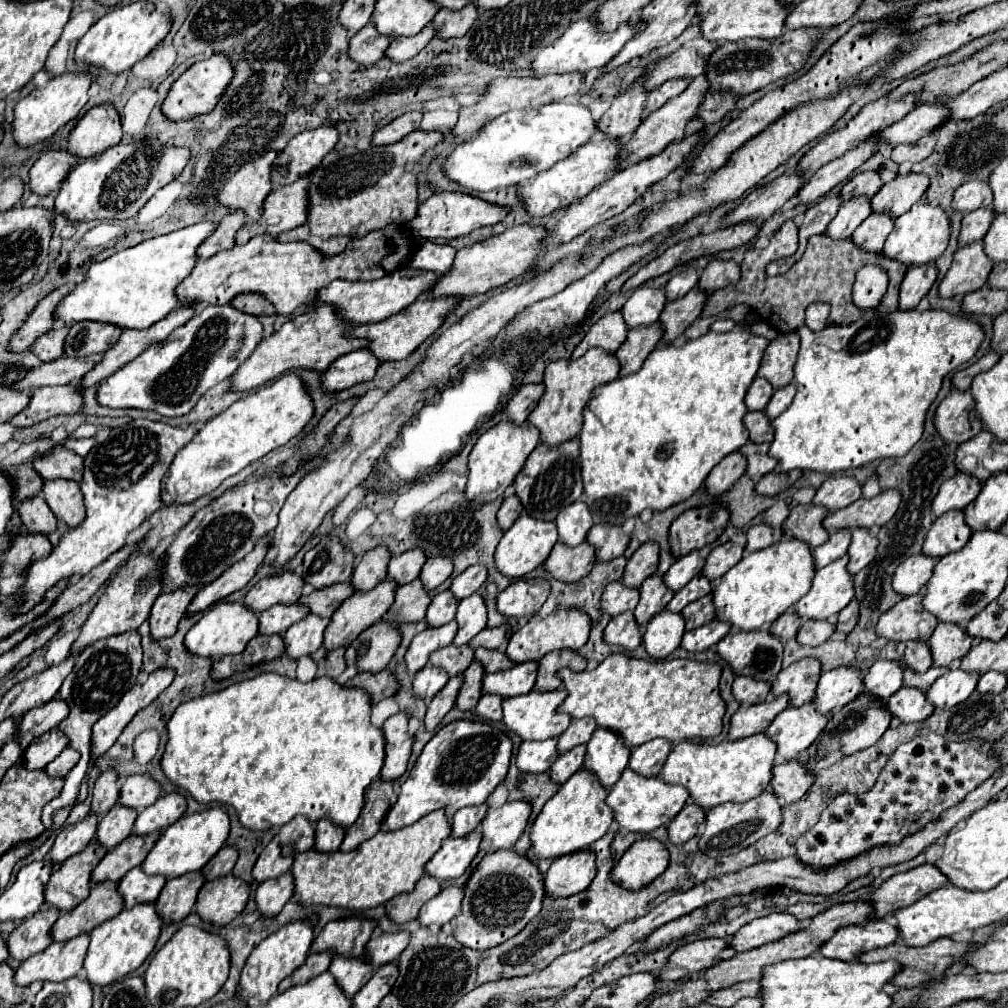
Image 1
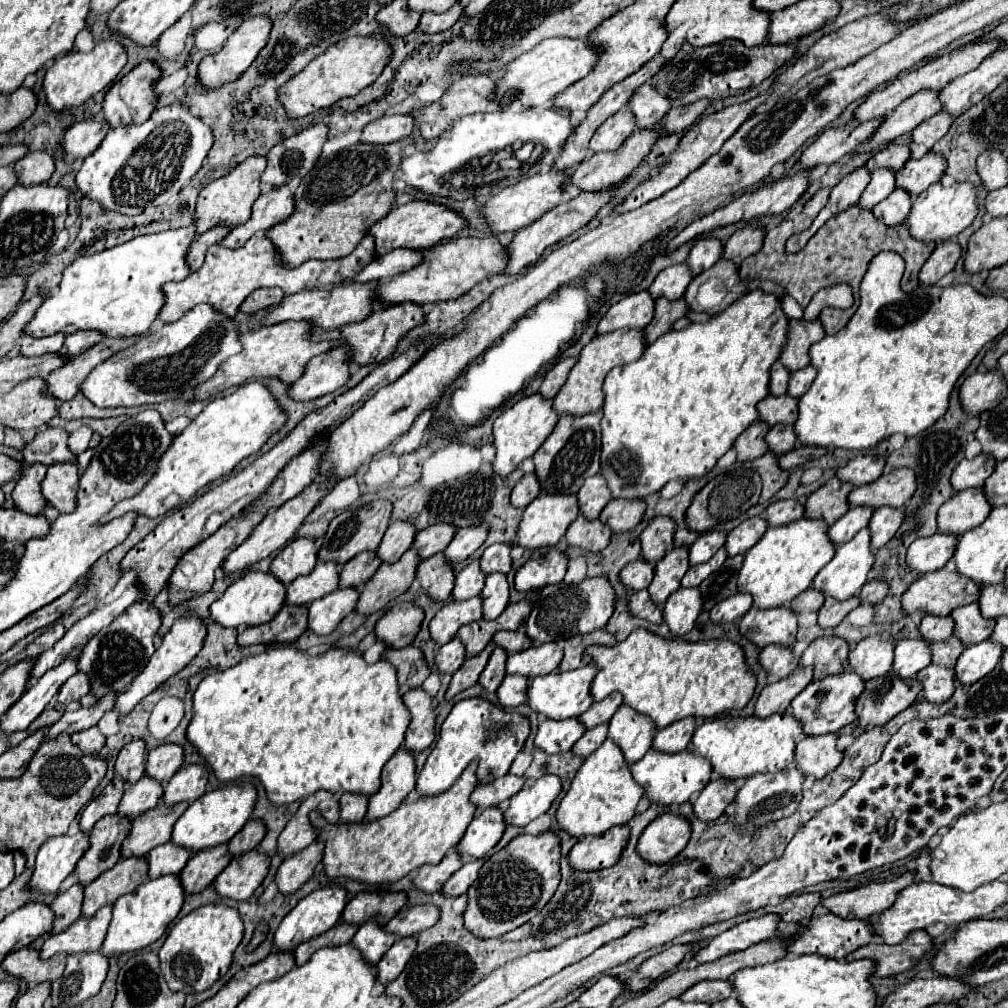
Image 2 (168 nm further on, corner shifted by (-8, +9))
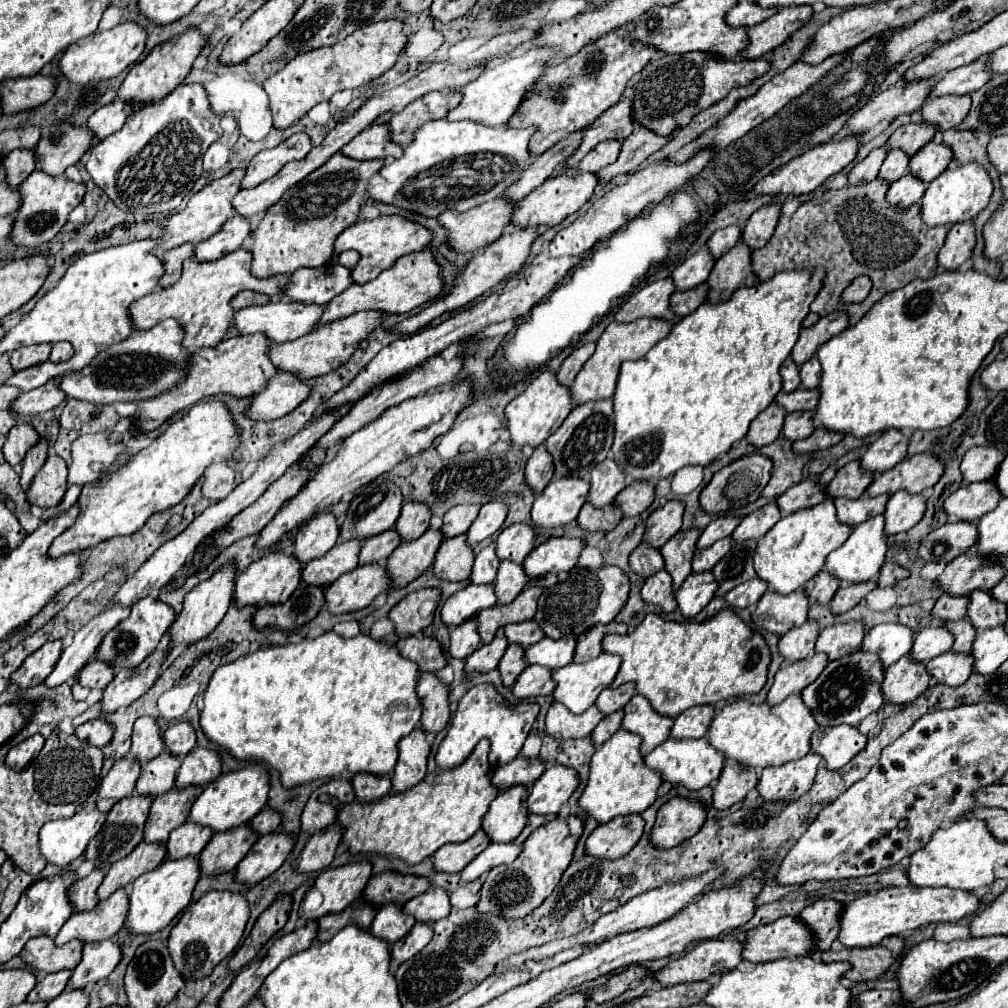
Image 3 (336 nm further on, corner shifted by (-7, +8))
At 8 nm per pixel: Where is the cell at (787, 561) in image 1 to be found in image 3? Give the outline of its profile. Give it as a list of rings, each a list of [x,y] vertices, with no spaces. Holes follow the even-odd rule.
[[[826,499],[814,507],[784,515],[758,543],[758,549],[754,555],[756,573],[758,577],[768,581],[772,591],[778,591],[782,595],[798,591],[816,573],[822,571],[828,553],[838,549],[848,539],[850,533],[852,533],[852,527],[838,521],[832,499]]]

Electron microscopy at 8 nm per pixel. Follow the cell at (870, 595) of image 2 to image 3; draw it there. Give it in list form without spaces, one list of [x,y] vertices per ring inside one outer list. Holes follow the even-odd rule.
[[[886,561],[882,565],[882,571],[880,571],[880,581],[878,581],[878,587],[888,587],[888,585],[894,585],[898,583],[900,579],[906,579],[908,577],[908,569],[900,567],[898,563],[892,563],[892,561]]]

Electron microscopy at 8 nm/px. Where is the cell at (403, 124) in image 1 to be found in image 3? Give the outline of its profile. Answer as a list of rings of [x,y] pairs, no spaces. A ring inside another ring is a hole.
[[[370,125],[362,133],[358,133],[348,145],[344,145],[342,155],[350,159],[386,159],[386,157],[400,157],[402,147],[396,143],[388,143],[388,125]]]

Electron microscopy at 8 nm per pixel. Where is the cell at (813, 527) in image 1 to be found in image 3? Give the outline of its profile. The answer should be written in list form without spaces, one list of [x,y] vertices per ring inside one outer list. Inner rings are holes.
[[[850,461],[836,473],[836,477],[830,481],[826,491],[828,491],[830,499],[836,499],[836,497],[858,499],[860,495],[864,495],[866,487],[872,483],[872,479],[874,479],[874,473],[864,471],[860,467],[860,461]]]

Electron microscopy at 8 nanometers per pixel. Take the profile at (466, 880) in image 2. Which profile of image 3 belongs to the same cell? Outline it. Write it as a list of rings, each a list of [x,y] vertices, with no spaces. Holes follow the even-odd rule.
[[[490,843],[472,863],[468,863],[468,867],[464,867],[460,877],[464,881],[474,881],[474,879],[482,877],[484,873],[488,873],[490,869],[494,869],[498,865],[512,863],[520,855],[520,851],[522,851],[522,845],[514,845],[514,843]]]

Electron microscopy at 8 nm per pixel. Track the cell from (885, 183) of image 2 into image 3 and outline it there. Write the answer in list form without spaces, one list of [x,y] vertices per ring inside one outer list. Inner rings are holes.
[[[892,149],[888,151],[888,157],[880,167],[880,177],[888,179],[888,183],[894,183],[908,171],[908,163],[910,163],[910,157],[902,149]]]

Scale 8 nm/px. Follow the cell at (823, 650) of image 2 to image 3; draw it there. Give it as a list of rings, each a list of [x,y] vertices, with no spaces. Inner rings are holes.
[[[862,621],[836,623],[820,631],[820,637],[816,641],[816,651],[824,651],[826,655],[830,655],[830,661],[834,661],[840,659],[842,655],[856,651],[862,645],[864,635],[866,635],[866,625]]]

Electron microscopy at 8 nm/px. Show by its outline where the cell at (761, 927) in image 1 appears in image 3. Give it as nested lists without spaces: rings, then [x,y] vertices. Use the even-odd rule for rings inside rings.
[[[708,939],[700,941],[694,949],[684,953],[682,957],[670,961],[660,971],[654,973],[660,987],[674,987],[680,983],[694,983],[694,981],[708,981],[710,977],[724,975],[732,971],[740,963],[740,941],[720,941],[720,939]]]

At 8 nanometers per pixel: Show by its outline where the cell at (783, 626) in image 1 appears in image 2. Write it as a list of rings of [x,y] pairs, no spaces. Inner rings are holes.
[[[809,588],[809,590],[801,592],[801,594],[791,602],[791,610],[793,610],[795,614],[801,614],[801,612],[817,612],[817,610],[821,608],[823,600],[825,600],[825,596],[823,596],[821,592]]]

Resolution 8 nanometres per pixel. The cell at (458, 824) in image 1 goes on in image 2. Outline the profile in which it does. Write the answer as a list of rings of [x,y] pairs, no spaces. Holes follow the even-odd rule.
[[[505,774],[485,786],[477,786],[475,792],[471,794],[471,802],[479,810],[499,806],[499,804],[507,802],[513,794],[517,794],[517,790],[521,790],[523,784],[525,784],[525,778]]]

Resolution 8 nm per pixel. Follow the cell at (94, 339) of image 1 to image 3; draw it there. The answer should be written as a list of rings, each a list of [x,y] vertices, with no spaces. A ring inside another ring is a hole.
[[[62,341],[62,343],[54,343],[52,347],[52,353],[50,353],[50,361],[52,363],[62,363],[62,361],[68,361],[72,357],[72,345]]]

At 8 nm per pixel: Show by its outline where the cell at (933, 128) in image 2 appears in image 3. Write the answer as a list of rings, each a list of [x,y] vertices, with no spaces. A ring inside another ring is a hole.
[[[970,95],[930,97],[922,107],[922,115],[926,123],[936,123],[940,131],[944,131],[962,123],[970,111],[970,103]]]

